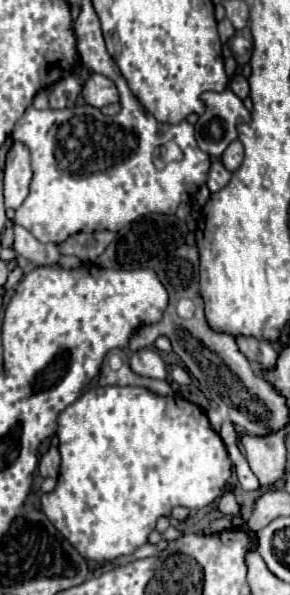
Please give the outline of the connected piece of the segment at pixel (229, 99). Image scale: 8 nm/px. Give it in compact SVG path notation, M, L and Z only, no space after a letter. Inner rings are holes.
M229 88L225 92L207 92L201 98L207 104L207 112L195 124L197 144L203 152L221 156L237 140L237 126L251 122L251 114Z

